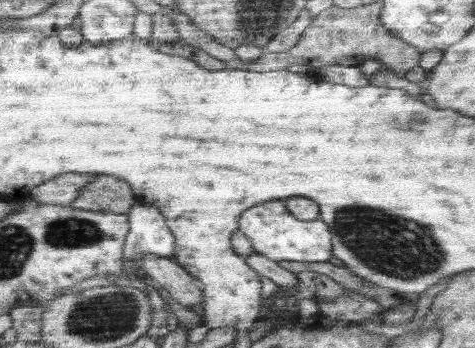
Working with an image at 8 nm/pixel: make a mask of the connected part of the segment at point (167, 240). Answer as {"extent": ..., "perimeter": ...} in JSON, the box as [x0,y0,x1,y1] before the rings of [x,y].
{"extent":[122,199,175,276],"perimeter":[[[139,199],[133,207],[131,207],[128,212],[128,225],[129,233],[127,233],[124,252],[123,252],[123,264],[122,270],[126,271],[133,276],[133,264],[132,261],[136,261],[137,265],[138,259],[141,256],[147,254],[158,255],[161,257],[173,258],[175,247],[175,237],[173,237],[169,231],[169,227],[165,225],[164,215],[161,211],[149,203],[141,203]]]}

